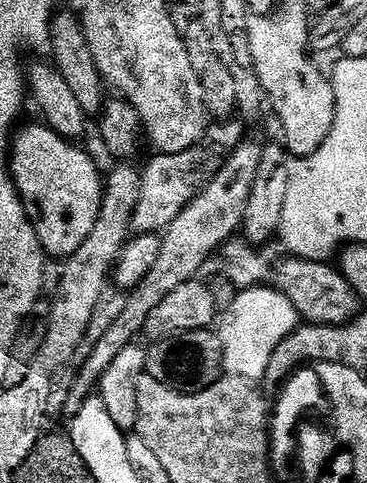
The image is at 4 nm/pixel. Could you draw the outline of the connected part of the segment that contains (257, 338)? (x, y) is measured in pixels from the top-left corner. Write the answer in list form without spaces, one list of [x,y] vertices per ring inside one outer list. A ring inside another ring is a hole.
[[[272,287],[242,289],[236,295],[238,297],[226,309],[224,306],[219,317],[224,368],[232,376],[245,377],[257,383],[264,378],[275,347],[279,347],[279,343],[297,329],[299,314],[291,299]]]

